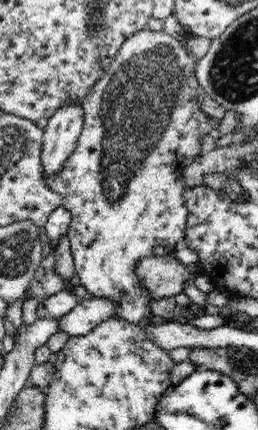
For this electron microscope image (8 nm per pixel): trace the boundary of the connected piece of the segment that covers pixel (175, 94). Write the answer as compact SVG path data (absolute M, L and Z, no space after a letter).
M145 27L123 42L113 64L109 69L106 69L105 74L96 82L93 90L81 103L84 114L84 125L75 151L67 159L65 167L57 175L53 175L51 180L47 181L48 188L62 198L61 205L63 205L63 208L71 212L71 223L67 227L66 235L70 239L70 248L74 259L74 271L79 276L80 283L87 288L87 291L91 292L92 296L111 298L117 304L117 315L113 315L113 317L121 318L122 320L127 320L135 324L143 324L150 320L153 316L151 315L151 301L154 301L154 297L149 296L147 289L143 288L143 284L139 282L139 276L135 273L137 263L144 257L153 256L153 249L157 245L172 248L172 246L178 244L185 238L185 225L187 225L189 210L187 209L187 204L185 204L184 192L186 191L186 184L184 183L183 170L187 165L191 165L195 161L195 155L201 153L203 145L199 139L205 137L212 130L217 130L221 123L217 119L210 120L200 109L197 97L199 93L203 93L203 90L197 82L197 77L194 75L198 60L193 59L189 55L188 47L184 40L185 37L182 34L175 39L175 37L167 34L163 29L152 31L148 27Z

